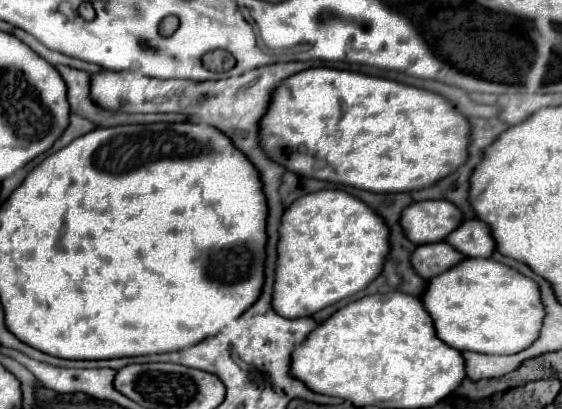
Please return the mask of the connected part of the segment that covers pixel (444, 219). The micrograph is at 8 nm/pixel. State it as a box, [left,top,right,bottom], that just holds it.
[401,201,461,245]

